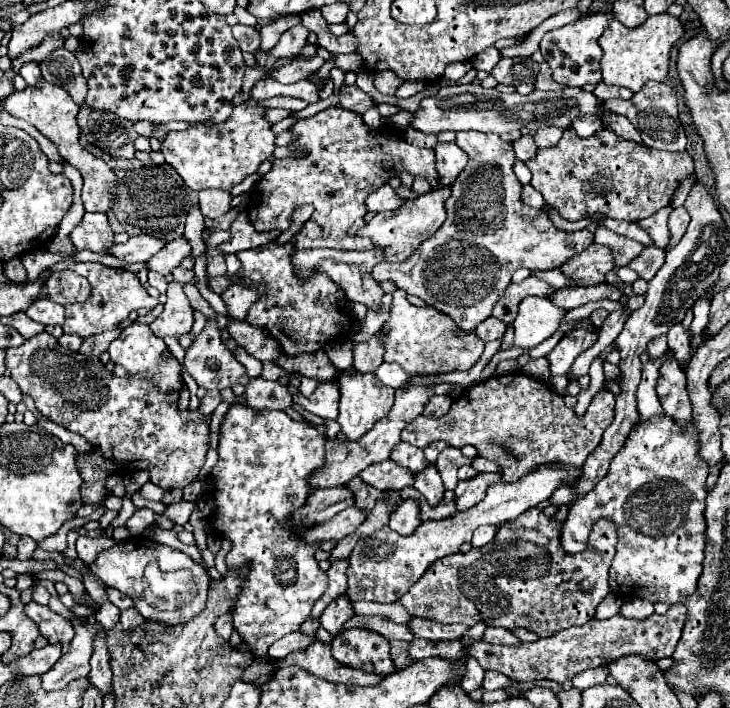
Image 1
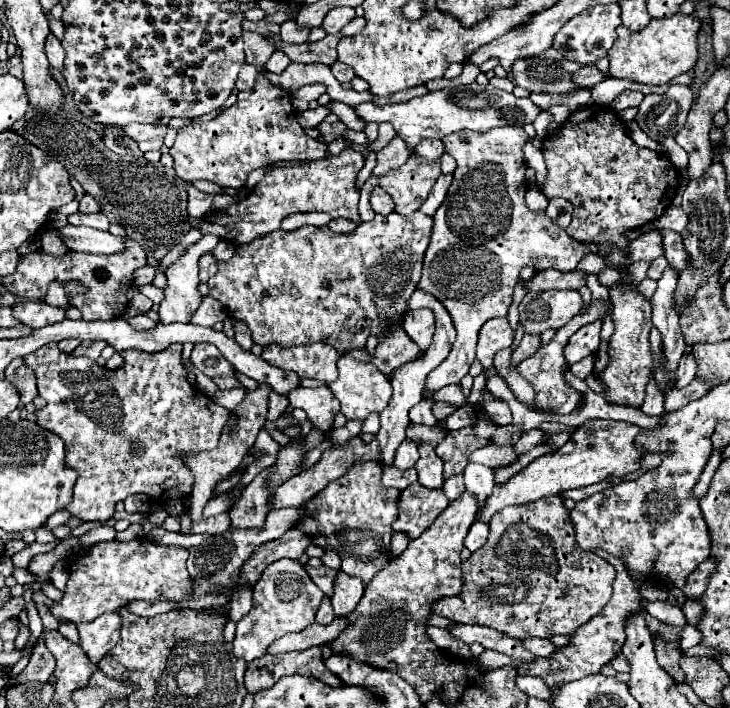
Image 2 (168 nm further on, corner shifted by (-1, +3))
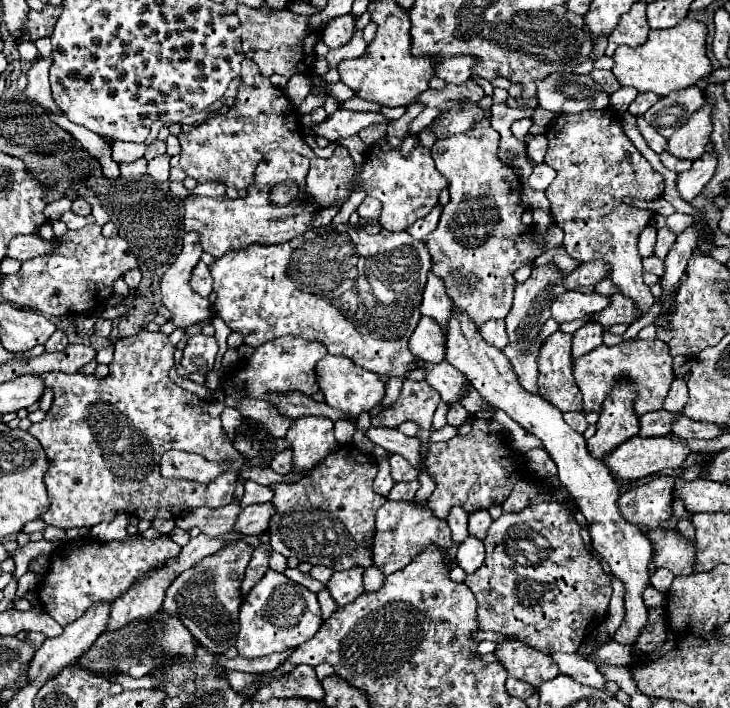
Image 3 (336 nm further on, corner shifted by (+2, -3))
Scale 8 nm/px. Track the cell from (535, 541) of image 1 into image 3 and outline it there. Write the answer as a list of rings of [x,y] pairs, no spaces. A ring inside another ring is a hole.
[[[541,502],[527,506],[517,514],[503,512],[491,524],[483,544],[487,552],[483,566],[465,580],[479,604],[477,620],[481,630],[495,630],[505,636],[515,636],[539,652],[555,654],[577,652],[579,646],[605,622],[611,598],[611,578],[601,568],[599,560],[587,550],[581,538],[581,526],[565,506]]]

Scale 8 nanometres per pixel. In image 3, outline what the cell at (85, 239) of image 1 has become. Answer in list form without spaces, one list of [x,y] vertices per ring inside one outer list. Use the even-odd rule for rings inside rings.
[[[65,212],[65,214],[61,214],[59,220],[65,222],[65,226],[67,226],[69,230],[79,230],[79,228],[83,228],[83,226],[95,222],[93,216],[77,216],[77,214],[73,214],[73,212]]]

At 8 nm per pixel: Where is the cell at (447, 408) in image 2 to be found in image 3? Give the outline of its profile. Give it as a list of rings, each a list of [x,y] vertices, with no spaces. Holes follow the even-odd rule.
[[[451,404],[451,406],[449,406],[449,412],[447,412],[447,424],[459,428],[459,426],[463,426],[469,418],[471,418],[471,414],[469,414],[461,404]]]

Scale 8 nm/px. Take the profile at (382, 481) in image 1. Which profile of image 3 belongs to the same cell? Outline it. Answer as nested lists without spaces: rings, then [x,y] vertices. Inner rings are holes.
[[[413,480],[413,482],[399,482],[393,486],[391,494],[389,494],[389,500],[413,500],[415,498],[415,492],[419,490],[419,480]]]

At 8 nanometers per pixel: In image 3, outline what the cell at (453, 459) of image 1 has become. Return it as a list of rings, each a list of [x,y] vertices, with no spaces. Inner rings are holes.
[[[455,506],[455,510],[451,508],[451,512],[449,512],[449,516],[447,516],[447,524],[449,524],[449,528],[451,528],[451,532],[453,532],[453,540],[457,542],[457,544],[461,544],[469,534],[467,534],[467,514],[465,514],[465,510],[461,510],[459,506]]]

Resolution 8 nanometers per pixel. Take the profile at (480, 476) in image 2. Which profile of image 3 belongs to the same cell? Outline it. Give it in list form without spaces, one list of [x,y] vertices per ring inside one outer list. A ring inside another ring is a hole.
[[[475,512],[475,514],[471,514],[471,516],[469,516],[469,534],[471,534],[473,538],[483,540],[483,538],[487,536],[487,530],[489,530],[491,522],[493,522],[493,520],[491,520],[489,512]]]

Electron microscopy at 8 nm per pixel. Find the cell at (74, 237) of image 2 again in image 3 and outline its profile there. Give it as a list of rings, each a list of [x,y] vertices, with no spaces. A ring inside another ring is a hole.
[[[35,234],[31,236],[15,236],[9,244],[7,244],[7,256],[9,258],[15,258],[19,262],[25,262],[25,260],[31,260],[39,254],[47,254],[55,248],[55,242],[51,240],[43,240]]]

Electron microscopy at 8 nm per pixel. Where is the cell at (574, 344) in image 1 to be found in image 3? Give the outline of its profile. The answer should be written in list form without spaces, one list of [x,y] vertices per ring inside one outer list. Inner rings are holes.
[[[589,320],[585,322],[575,334],[573,334],[573,358],[579,358],[587,352],[591,352],[593,348],[597,348],[599,344],[603,344],[603,326],[599,326],[597,322]]]

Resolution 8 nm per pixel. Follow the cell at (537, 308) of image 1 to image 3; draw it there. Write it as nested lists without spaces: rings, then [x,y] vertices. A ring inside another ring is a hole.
[[[569,290],[551,304],[551,312],[557,322],[571,322],[571,320],[589,318],[591,314],[605,310],[605,306],[609,304],[611,304],[611,296],[599,292],[581,294],[577,290]]]

